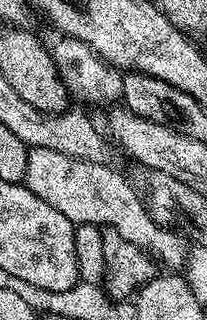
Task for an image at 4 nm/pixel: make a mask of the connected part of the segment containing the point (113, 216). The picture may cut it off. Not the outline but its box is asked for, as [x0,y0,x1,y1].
[24,147,189,268]

